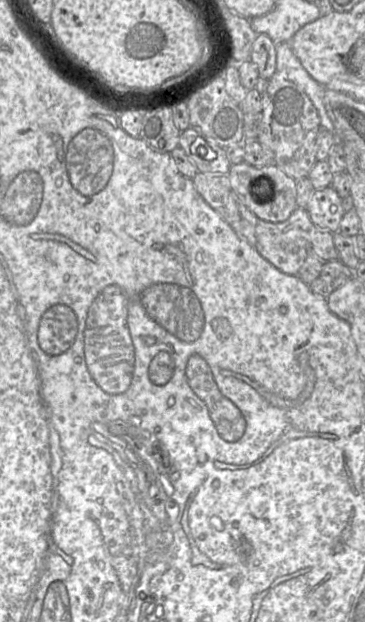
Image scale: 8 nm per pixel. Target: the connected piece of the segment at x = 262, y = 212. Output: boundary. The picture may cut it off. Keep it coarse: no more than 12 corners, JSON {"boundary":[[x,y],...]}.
{"boundary":[[231,165],[238,199],[259,219],[298,208],[297,181],[275,165]]}

